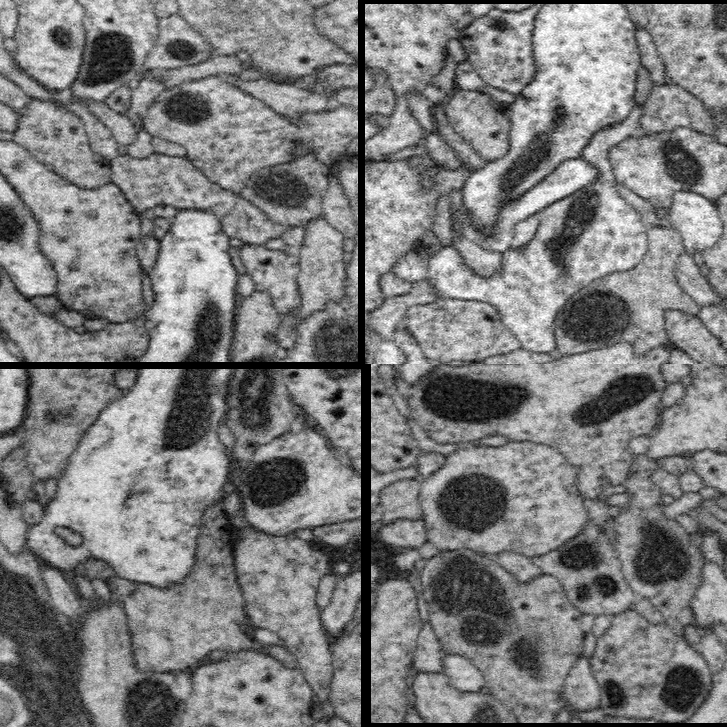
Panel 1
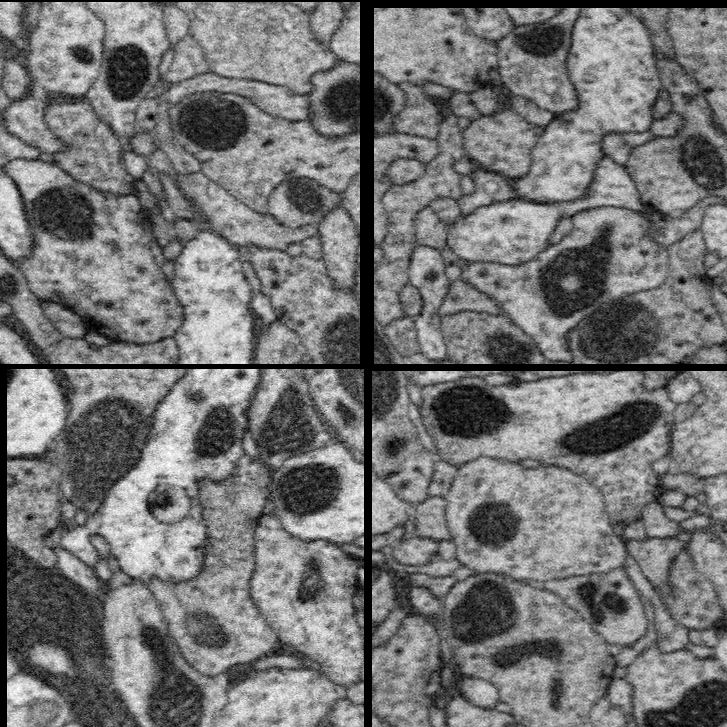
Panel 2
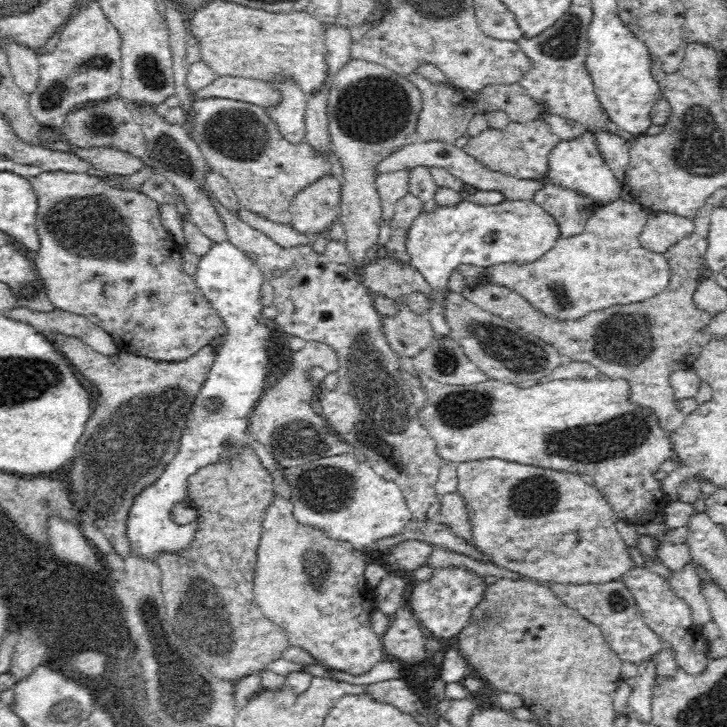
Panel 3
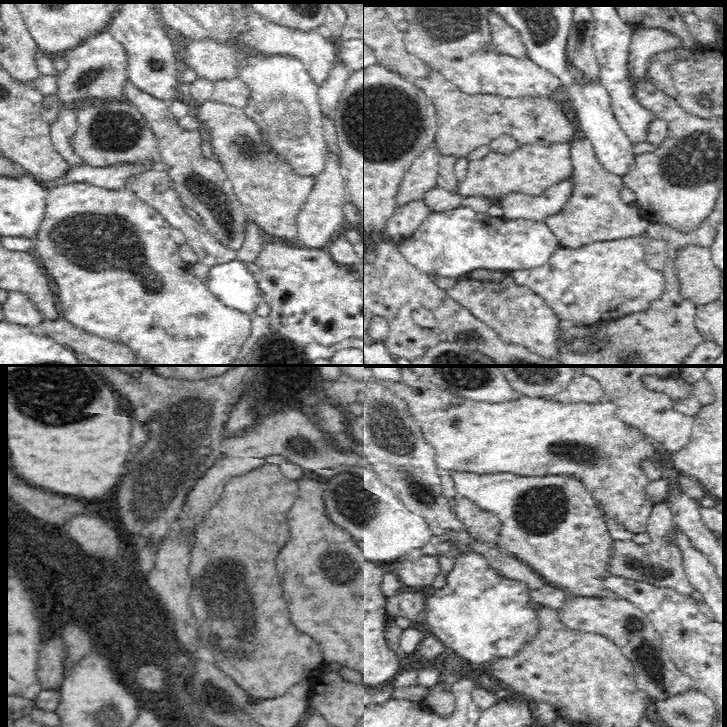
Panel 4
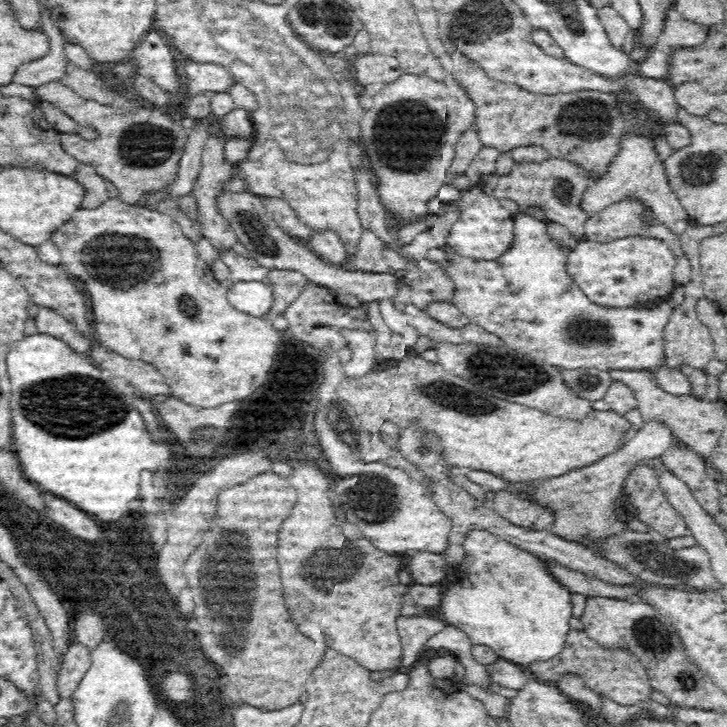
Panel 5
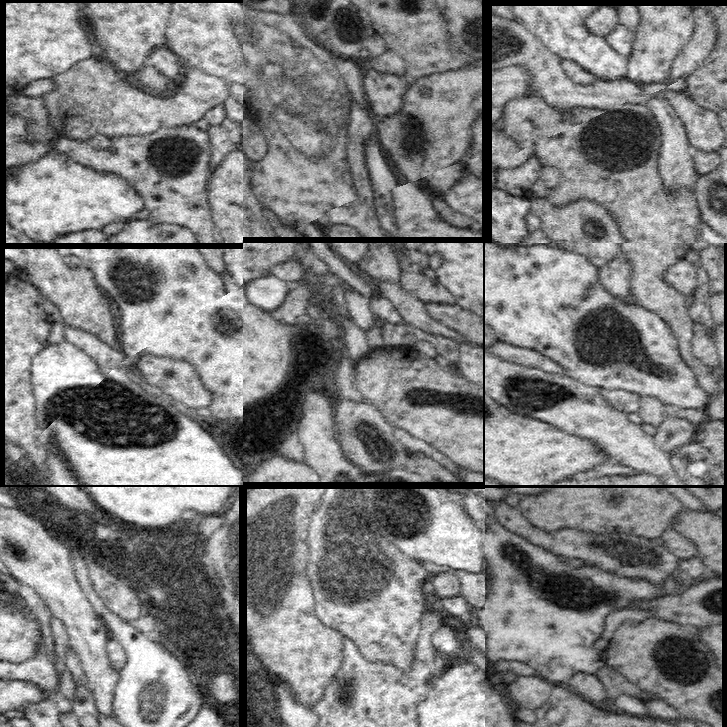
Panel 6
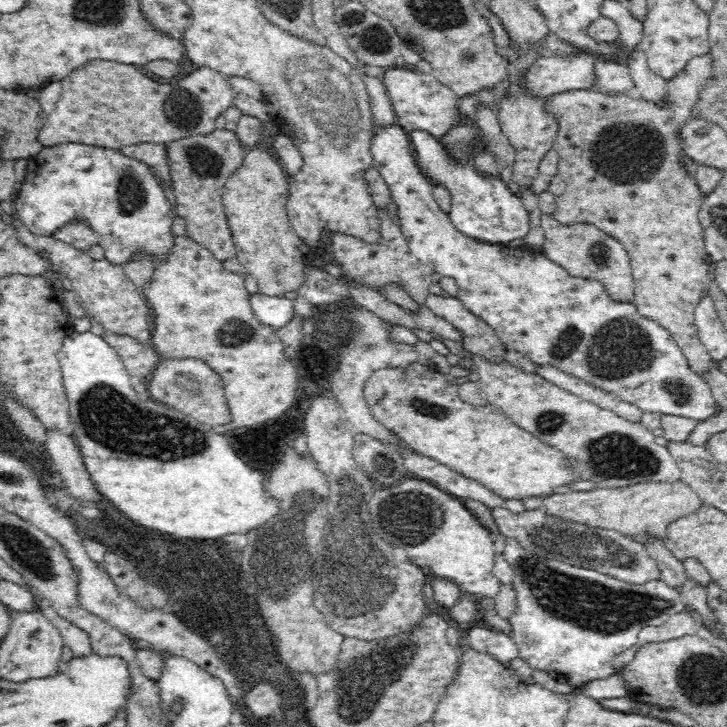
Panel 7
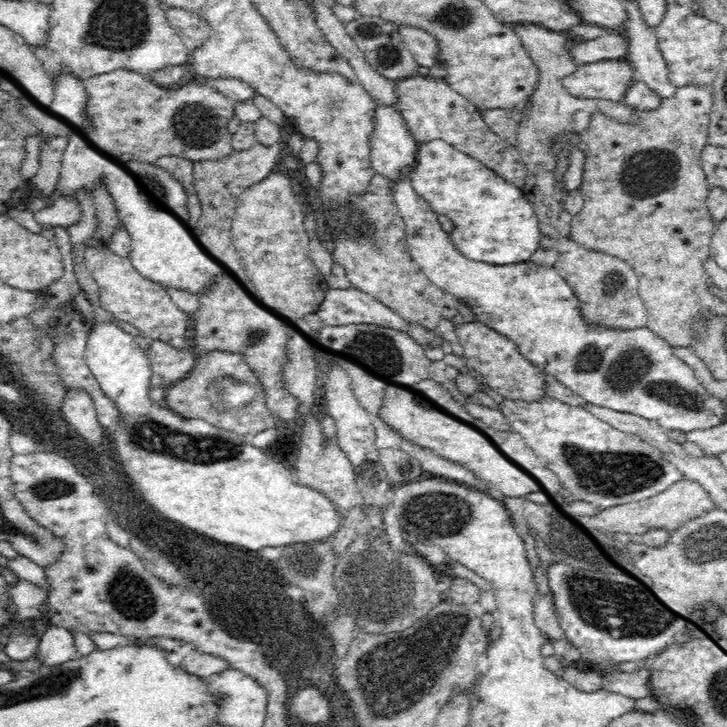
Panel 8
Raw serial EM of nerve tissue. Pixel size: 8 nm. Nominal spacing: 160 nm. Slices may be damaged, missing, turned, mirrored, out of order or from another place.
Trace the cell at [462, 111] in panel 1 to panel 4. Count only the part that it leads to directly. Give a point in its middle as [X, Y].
[532, 167]

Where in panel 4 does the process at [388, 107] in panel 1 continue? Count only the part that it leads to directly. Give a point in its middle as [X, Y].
[464, 122]

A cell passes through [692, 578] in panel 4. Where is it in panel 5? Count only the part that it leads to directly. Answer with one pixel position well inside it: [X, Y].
[725, 562]

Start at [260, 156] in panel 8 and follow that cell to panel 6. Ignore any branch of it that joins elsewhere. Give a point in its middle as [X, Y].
[169, 169]

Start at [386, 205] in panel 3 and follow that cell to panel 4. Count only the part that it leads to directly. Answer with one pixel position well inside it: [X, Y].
[421, 175]

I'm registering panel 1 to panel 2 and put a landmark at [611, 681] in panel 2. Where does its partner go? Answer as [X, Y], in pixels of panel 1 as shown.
[610, 670]

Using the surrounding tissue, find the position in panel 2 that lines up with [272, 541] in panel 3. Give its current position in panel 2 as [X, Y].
[279, 546]

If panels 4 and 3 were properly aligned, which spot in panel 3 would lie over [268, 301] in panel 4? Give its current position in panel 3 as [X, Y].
[276, 300]

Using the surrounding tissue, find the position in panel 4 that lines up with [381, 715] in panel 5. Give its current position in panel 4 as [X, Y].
[382, 726]

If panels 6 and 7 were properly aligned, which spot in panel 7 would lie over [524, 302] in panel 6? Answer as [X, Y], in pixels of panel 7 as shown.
[520, 307]

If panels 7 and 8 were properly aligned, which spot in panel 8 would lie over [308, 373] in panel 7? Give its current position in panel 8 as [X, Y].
[315, 364]

